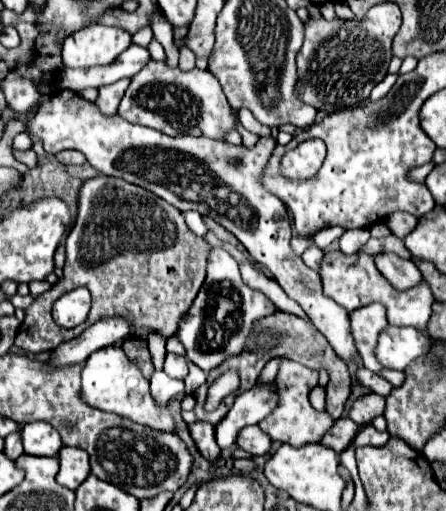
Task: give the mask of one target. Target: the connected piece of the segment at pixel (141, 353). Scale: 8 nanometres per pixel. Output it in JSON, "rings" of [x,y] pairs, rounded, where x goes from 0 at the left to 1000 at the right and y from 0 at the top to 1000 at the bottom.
{"rings":[[[298,658],[298,661],[285,661],[276,669],[276,681],[280,681],[285,697],[298,708],[307,708],[307,716],[321,728],[321,736],[334,740],[339,728],[343,728],[343,708],[339,708],[339,693],[334,693],[334,681],[330,681],[330,665],[312,661],[312,658]]]}

